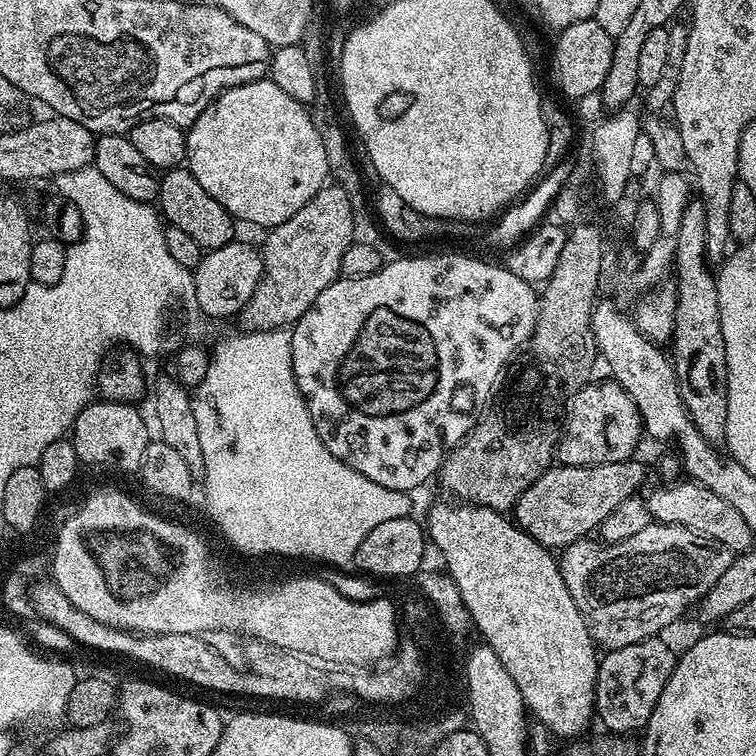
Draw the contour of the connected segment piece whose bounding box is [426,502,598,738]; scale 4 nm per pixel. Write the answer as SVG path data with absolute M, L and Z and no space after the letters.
M463 502L453 503L453 508L448 504L436 504L428 512L428 524L426 520L426 536L434 547L440 551L440 556L444 559L443 567L446 569L450 578L458 586L458 593L464 603L464 608L468 611L468 616L472 619L475 631L480 631L483 643L492 647L494 654L498 654L498 658L502 658L502 662L506 666L506 670L510 674L510 678L514 678L514 682L518 686L518 690L524 699L524 707L529 713L532 712L537 716L539 723L547 728L553 737L568 736L567 738L576 738L588 728L588 723L594 720L596 711L596 665L598 663L598 648L594 643L590 630L586 626L586 622L582 618L582 614L578 610L578 606L574 602L574 598L570 598L570 590L566 590L566 582L560 573L560 566L557 557L553 555L549 549L542 547L534 538L530 538L530 534L526 534L511 519L507 520L504 512L496 512L492 508L478 508Z

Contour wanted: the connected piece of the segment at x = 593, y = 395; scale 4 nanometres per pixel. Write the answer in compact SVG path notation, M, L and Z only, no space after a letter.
M606 378L601 384L596 383L589 382L582 390L571 393L555 455L565 468L631 460L635 453L632 451L640 444L642 421L634 398L612 378Z

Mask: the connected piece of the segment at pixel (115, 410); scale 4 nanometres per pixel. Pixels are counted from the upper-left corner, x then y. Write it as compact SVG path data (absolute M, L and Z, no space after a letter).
M97 399L77 414L70 429L70 439L81 465L93 464L96 468L113 468L116 472L139 473L140 463L150 443L148 424L132 402Z

